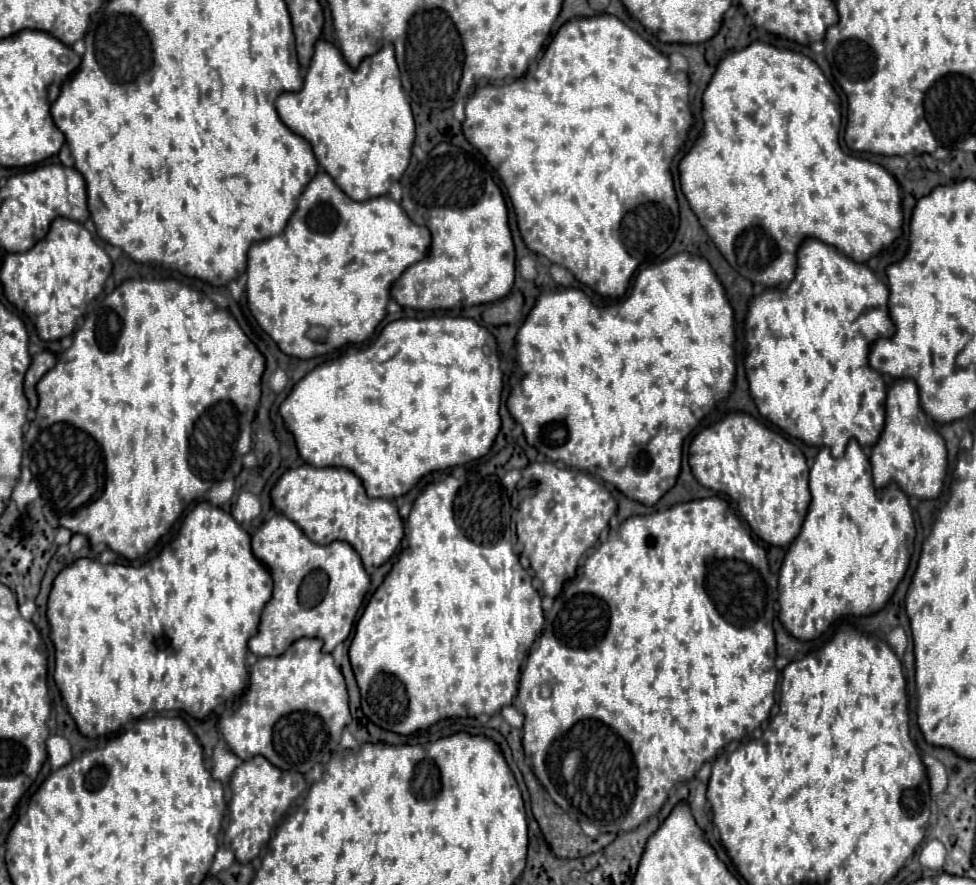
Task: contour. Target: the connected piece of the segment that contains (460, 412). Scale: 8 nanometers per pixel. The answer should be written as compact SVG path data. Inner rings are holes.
M406 318L388 324L370 346L350 348L342 358L308 372L282 402L280 414L308 464L344 466L362 478L370 498L394 500L416 488L424 476L468 464L490 452L502 426L502 388L498 342L476 320Z

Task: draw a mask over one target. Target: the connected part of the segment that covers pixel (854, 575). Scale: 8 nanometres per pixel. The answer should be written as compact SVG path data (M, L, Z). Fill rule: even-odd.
M850 440L842 458L834 458L828 448L822 448L810 470L812 504L802 524L798 538L790 544L780 568L780 622L786 632L798 640L820 638L834 622L846 616L870 616L880 612L894 596L900 580L908 570L914 552L914 518L908 498L895 485L890 484L881 496L872 484L870 460L856 440Z

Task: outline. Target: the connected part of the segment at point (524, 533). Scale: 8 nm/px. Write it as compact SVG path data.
M534 462L524 468L524 476L518 482L518 494L524 494L514 516L522 554L530 560L536 578L542 582L542 592L556 598L562 586L576 576L582 554L590 550L608 528L608 522L618 508L616 500L594 476L550 462Z

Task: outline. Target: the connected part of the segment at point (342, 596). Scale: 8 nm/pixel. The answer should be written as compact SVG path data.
M274 514L252 534L252 552L254 556L270 570L274 580L272 600L264 606L258 634L248 642L250 652L256 656L280 656L294 640L298 638L320 638L324 642L322 650L332 652L340 642L350 636L350 630L356 622L356 614L364 602L364 596L370 588L370 576L366 574L358 552L348 542L332 542L328 546L312 542L296 522L284 514Z

